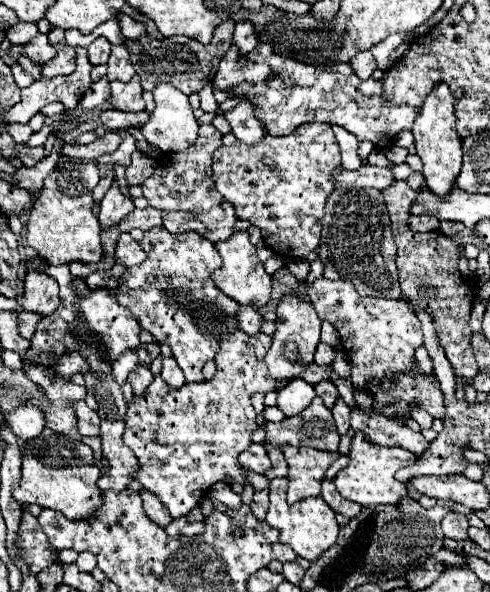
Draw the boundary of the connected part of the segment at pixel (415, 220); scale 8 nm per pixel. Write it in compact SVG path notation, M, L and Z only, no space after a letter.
M410 216L408 220L410 228L416 232L430 232L430 230L438 230L440 222L434 216Z

